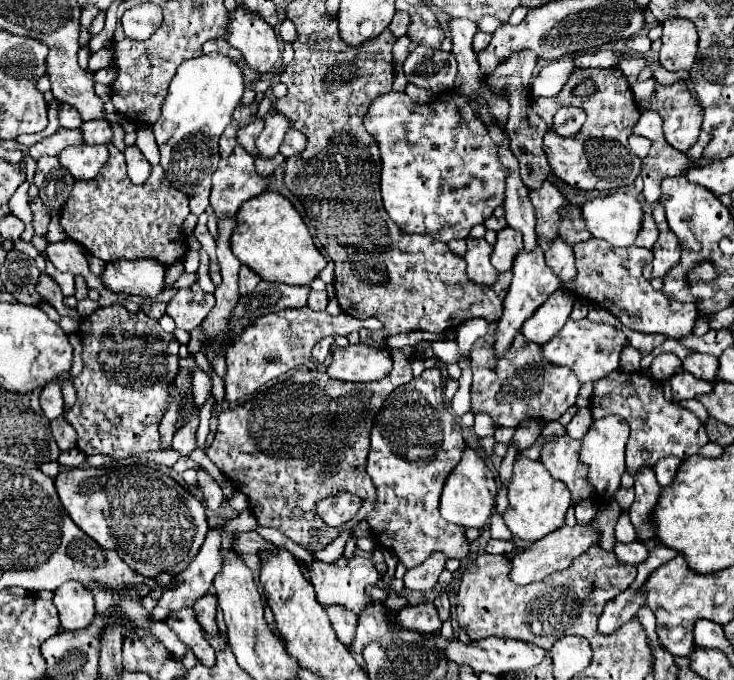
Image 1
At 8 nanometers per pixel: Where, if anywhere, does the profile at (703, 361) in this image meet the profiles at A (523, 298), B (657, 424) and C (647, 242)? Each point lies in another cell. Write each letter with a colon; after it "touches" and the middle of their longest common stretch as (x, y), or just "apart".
A: apart
B: apart
C: apart

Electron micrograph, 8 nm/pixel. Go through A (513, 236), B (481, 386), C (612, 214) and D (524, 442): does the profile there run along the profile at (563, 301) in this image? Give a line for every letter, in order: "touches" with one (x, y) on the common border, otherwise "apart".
A: apart
B: touches (529, 339)
C: apart
D: apart

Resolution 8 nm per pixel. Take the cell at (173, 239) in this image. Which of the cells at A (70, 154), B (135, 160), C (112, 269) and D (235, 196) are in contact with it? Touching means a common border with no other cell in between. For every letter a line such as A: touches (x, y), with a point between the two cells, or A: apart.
A: touches (101, 167)
B: touches (129, 176)
C: touches (140, 258)
D: apart

